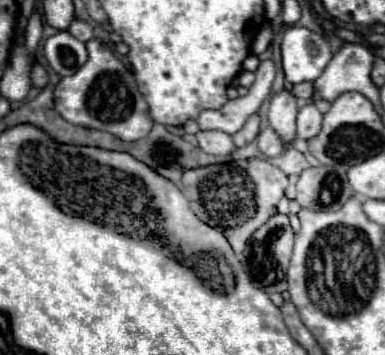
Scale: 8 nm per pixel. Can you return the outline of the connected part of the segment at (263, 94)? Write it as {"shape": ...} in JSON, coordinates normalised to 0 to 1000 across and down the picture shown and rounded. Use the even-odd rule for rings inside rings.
{"shape":[[[681,169],[675,192],[665,197],[665,231],[649,242],[644,265],[618,270],[613,282],[592,282],[571,310],[530,310],[514,327],[519,366],[571,366],[587,377],[613,377],[701,270],[712,208],[712,175]]]}

